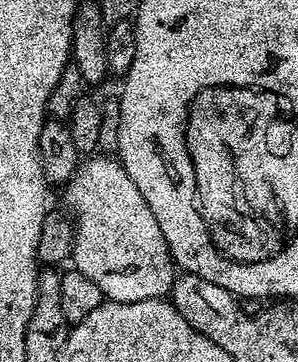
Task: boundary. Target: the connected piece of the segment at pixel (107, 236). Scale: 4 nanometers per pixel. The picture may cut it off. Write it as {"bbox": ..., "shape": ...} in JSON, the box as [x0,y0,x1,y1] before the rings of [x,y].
{"bbox":[64,156,176,302],"shape":[[[110,156],[87,157],[64,186],[64,192],[65,209],[74,223],[73,269],[93,280],[103,299],[112,302],[165,299],[173,291],[176,263],[164,240],[164,232],[160,232],[160,224],[156,224],[156,216],[152,216],[148,200],[140,196],[140,188],[132,184],[132,176],[128,176],[121,162]]]}

